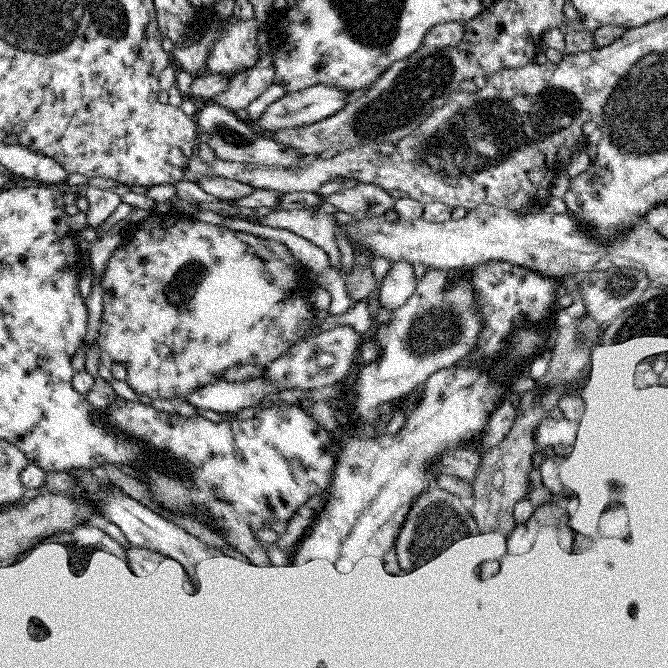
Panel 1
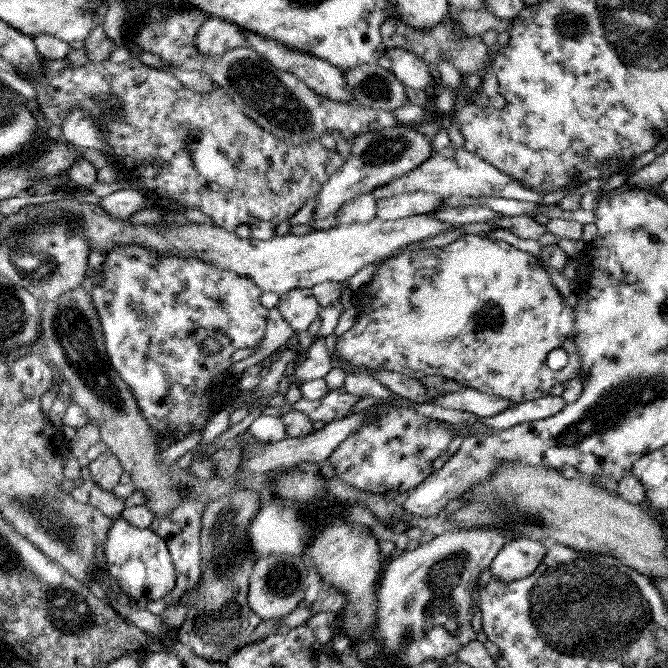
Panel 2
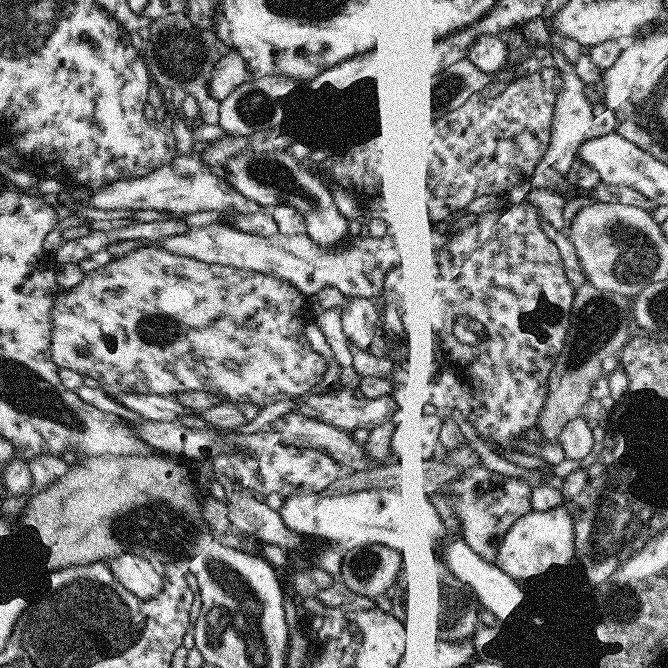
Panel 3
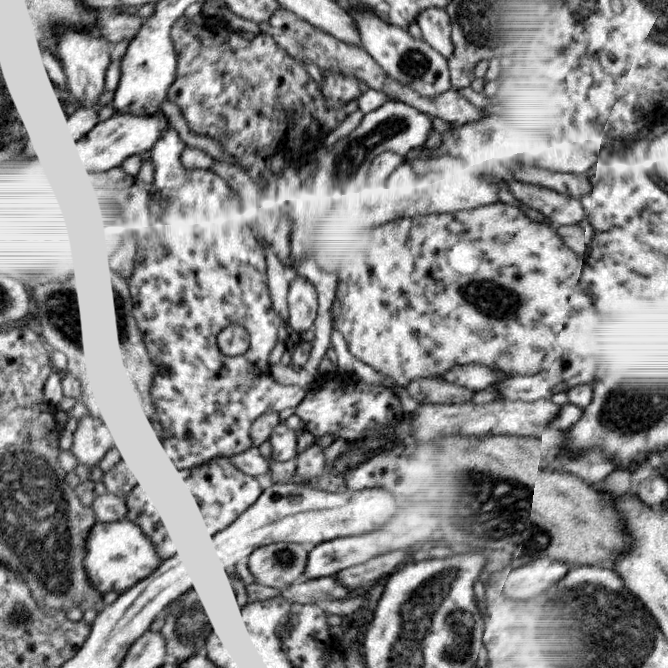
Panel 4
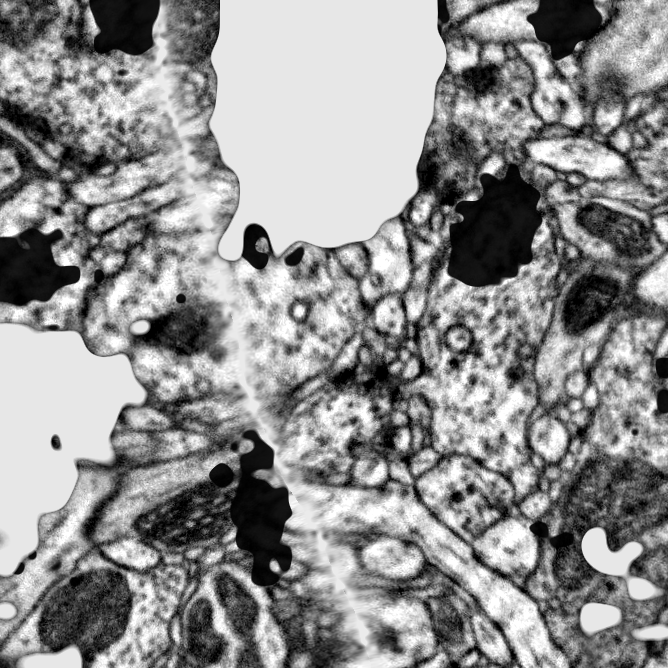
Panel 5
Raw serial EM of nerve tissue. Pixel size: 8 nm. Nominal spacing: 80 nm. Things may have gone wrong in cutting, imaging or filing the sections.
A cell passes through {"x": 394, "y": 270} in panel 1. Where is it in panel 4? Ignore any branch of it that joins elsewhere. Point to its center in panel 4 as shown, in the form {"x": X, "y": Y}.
{"x": 303, "y": 306}

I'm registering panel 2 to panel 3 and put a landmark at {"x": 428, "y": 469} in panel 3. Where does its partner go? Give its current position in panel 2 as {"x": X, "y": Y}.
{"x": 258, "y": 475}

